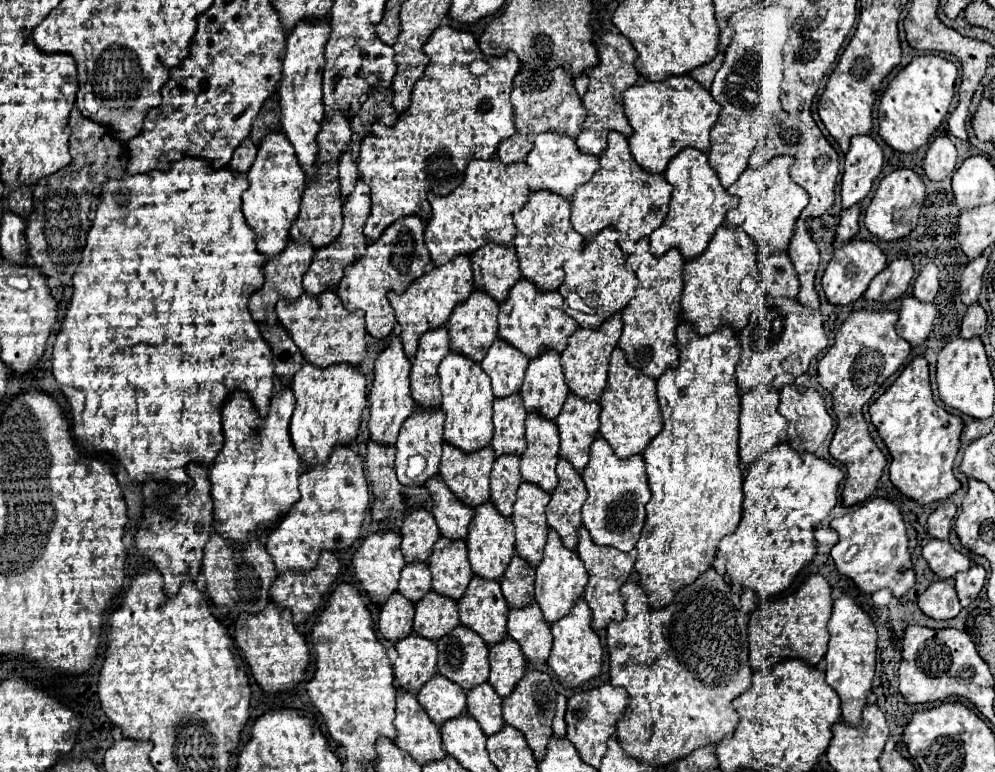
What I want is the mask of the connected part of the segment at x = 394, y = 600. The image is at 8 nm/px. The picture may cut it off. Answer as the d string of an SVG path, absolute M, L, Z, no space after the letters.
M396 590L380 608L378 630L382 632L384 638L396 642L398 638L412 632L412 616L414 616L414 604Z

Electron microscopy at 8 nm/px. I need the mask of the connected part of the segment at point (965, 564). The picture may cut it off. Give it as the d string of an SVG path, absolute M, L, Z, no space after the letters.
M930 538L922 550L922 556L926 558L932 572L938 574L942 580L970 568L970 558L966 554L960 554L948 540Z

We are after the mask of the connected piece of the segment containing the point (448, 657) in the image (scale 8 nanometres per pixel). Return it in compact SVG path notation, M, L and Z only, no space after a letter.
M456 626L438 640L438 672L464 690L488 680L488 646L476 632Z

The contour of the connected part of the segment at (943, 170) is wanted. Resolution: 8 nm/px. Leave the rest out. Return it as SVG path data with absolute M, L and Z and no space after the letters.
M936 136L924 158L924 172L930 180L944 180L956 170L956 148L948 136Z

